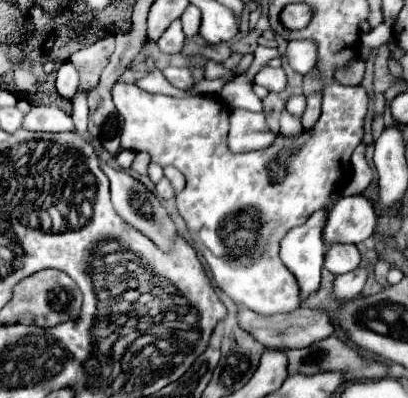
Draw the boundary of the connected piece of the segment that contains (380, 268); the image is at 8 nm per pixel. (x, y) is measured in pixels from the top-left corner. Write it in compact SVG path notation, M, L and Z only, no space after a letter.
M383 259L375 263L375 279L377 279L377 281L383 285L383 287L389 287L389 283L387 283L387 279L385 279L389 269L391 269L391 265L389 265L387 261L383 261Z

